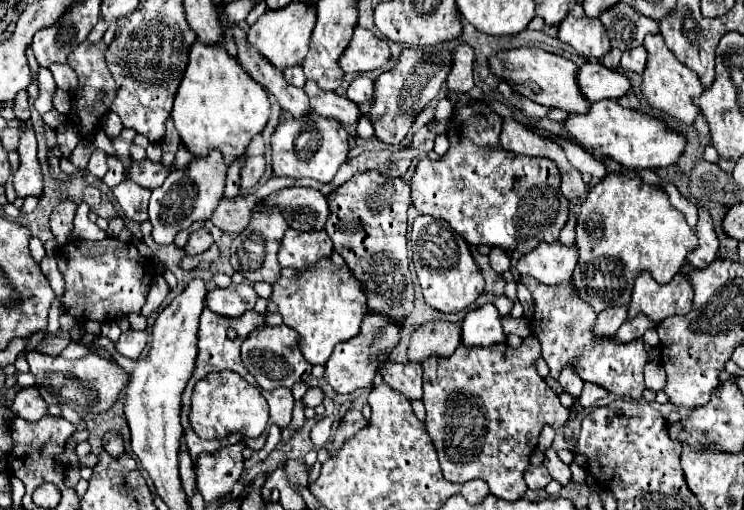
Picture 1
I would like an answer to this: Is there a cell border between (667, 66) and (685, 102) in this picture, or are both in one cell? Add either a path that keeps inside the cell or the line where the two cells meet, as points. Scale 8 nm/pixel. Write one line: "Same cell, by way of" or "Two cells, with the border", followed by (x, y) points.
Same cell, by way of (677, 82)

